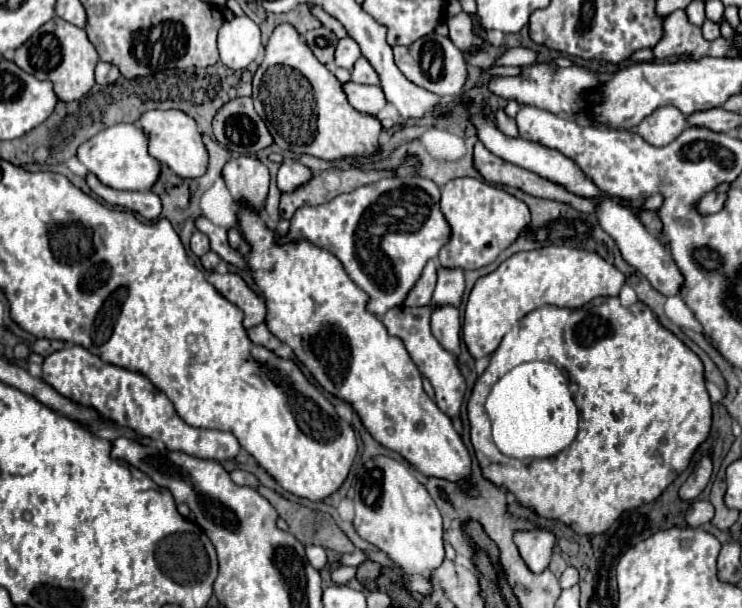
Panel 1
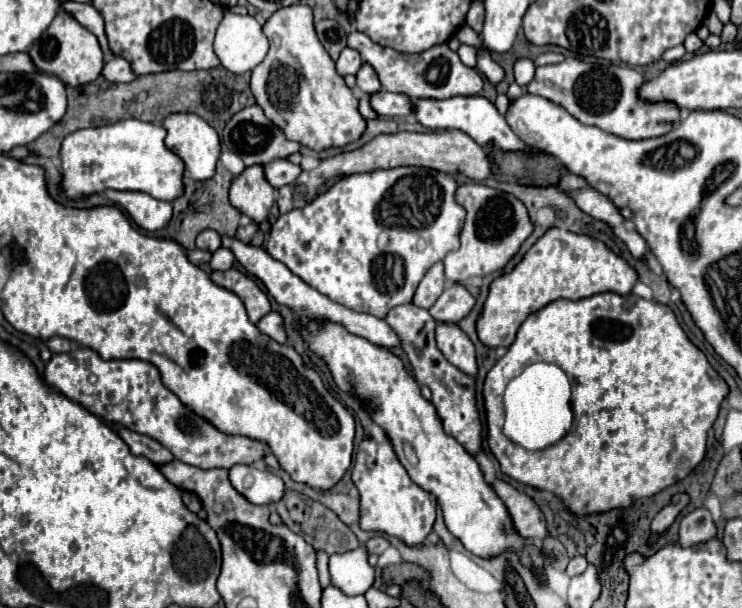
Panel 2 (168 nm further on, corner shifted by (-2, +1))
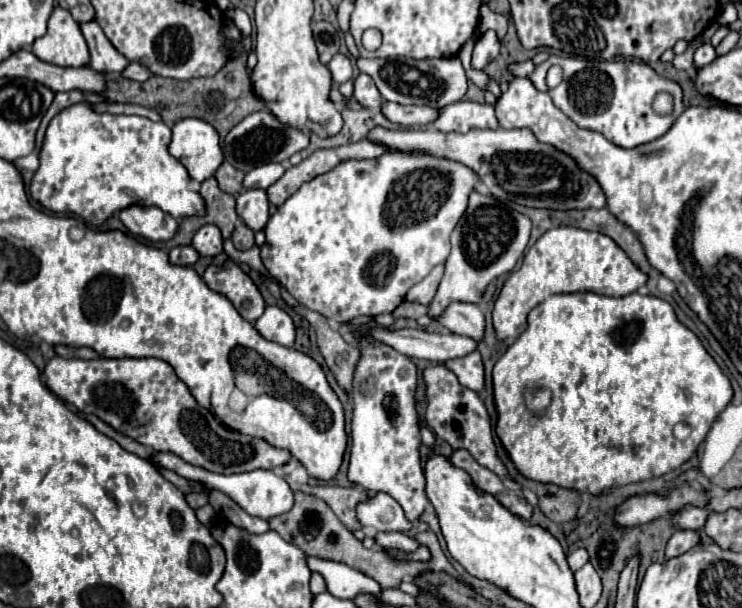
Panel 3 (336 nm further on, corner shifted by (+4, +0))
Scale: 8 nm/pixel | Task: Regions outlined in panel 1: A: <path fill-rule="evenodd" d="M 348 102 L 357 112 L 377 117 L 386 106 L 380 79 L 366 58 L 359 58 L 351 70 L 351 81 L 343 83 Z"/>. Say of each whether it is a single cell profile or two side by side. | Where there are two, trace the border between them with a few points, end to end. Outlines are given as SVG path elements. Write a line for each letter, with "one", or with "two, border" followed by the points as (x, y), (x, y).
A: two, border (350, 81), (365, 83), (380, 85)

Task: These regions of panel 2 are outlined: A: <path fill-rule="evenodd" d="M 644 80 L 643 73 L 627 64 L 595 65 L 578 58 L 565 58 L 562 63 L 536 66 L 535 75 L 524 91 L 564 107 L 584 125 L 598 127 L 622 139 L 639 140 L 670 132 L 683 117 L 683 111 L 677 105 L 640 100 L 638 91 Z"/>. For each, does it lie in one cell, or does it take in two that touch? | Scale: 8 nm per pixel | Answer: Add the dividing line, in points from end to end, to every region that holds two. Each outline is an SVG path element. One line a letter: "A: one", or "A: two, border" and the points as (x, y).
A: one

